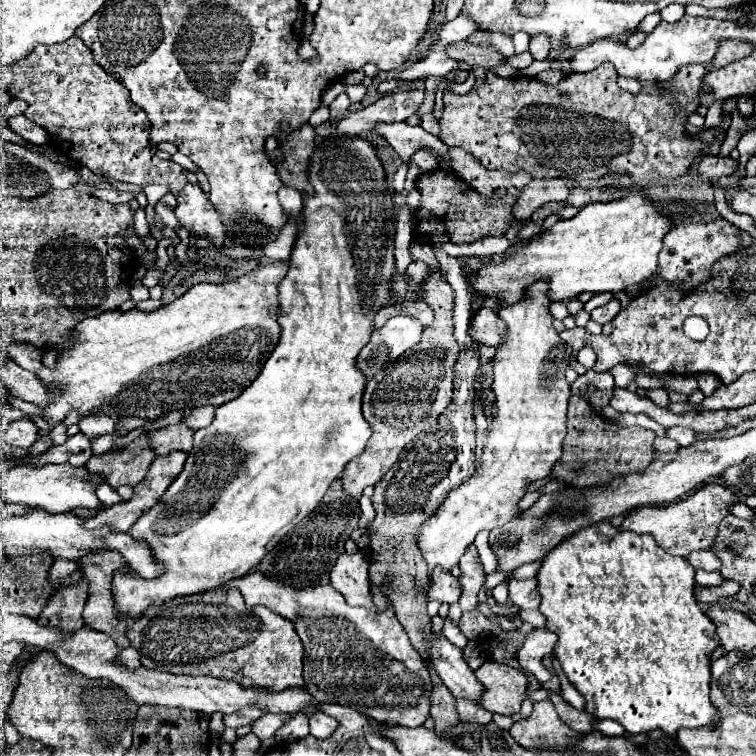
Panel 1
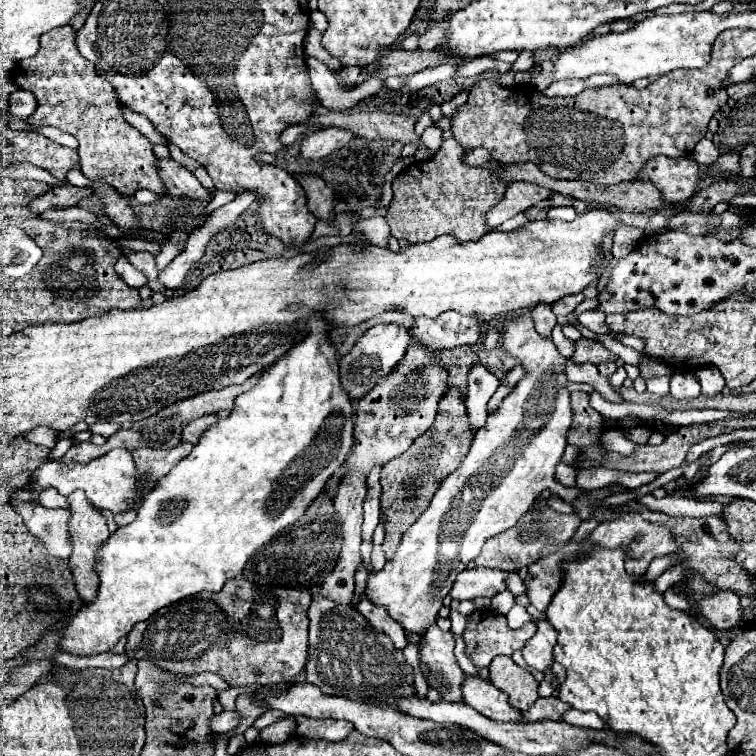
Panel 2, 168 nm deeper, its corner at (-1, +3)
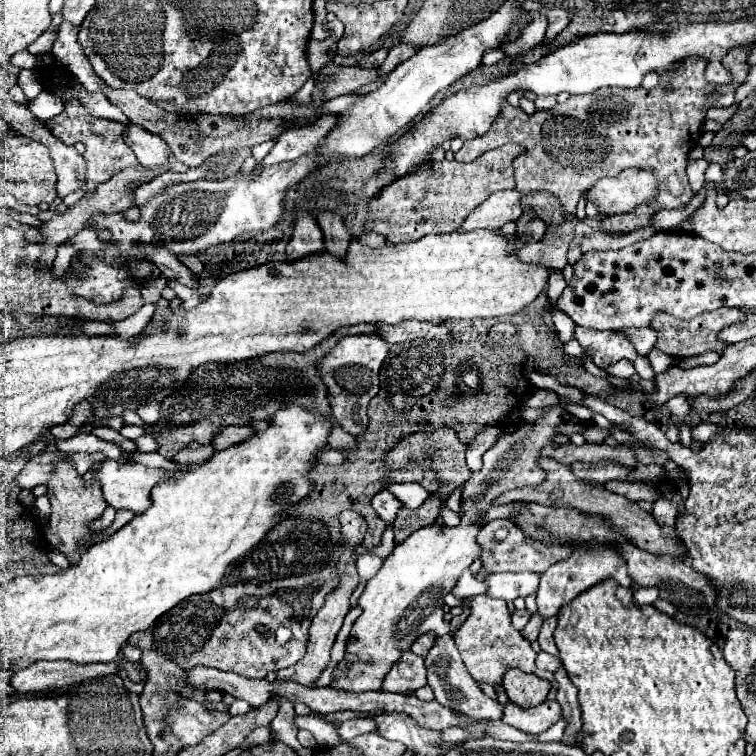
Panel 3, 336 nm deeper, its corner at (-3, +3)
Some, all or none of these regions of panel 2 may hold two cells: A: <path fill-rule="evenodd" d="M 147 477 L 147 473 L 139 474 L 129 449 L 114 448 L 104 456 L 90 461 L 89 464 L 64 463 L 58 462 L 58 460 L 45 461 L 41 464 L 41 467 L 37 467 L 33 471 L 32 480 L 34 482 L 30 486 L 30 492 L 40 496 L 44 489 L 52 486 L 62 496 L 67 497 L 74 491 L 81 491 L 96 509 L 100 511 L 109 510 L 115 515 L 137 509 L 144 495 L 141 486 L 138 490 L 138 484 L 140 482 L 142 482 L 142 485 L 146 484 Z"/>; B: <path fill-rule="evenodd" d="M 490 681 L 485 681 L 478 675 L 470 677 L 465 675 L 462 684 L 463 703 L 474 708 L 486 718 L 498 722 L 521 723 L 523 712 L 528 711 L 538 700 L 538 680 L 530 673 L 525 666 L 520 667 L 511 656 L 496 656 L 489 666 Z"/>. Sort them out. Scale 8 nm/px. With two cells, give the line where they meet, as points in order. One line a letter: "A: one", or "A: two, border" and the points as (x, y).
A: one
B: two, border (490, 680), (508, 696), (508, 701), (522, 712)

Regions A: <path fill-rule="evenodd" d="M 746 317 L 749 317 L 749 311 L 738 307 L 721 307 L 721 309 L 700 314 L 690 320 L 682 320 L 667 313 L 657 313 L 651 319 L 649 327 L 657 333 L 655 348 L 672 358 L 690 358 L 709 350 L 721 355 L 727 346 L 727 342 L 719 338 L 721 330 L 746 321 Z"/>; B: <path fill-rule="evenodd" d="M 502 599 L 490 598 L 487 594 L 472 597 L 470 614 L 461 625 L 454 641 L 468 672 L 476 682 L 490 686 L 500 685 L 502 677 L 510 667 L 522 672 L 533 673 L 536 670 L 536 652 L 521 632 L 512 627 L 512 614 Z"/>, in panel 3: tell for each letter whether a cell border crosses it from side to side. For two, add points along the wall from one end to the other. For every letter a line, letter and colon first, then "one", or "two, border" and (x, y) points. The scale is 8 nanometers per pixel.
A: one
B: one

